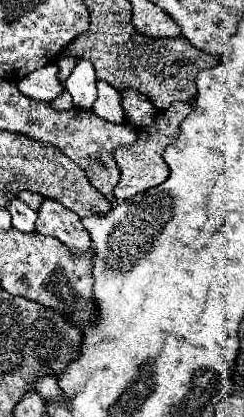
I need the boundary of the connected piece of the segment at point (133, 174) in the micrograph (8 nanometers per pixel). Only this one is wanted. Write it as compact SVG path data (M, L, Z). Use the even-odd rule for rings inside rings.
M175 103L173 107L159 111L155 125L153 127L141 127L137 129L137 143L135 147L121 147L115 151L115 159L117 165L121 169L121 179L115 187L115 197L117 199L129 199L141 191L147 191L155 185L161 185L167 177L169 177L169 167L163 159L163 151L167 145L173 143L173 139L177 139L179 129L181 129L181 121L193 111L193 107L189 103Z

